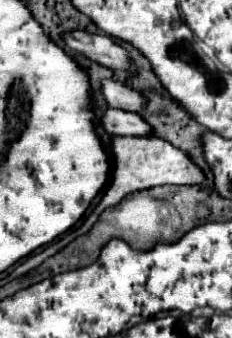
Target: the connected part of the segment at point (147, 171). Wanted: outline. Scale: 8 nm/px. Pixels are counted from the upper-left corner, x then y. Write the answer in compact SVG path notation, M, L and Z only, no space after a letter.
M114 137L112 151L114 151L114 163L116 163L116 167L114 167L112 183L106 189L102 201L94 207L92 213L87 216L86 221L76 231L71 231L62 239L58 238L54 243L47 245L41 252L34 254L32 261L24 263L24 267L32 270L36 269L42 261L55 255L64 245L68 245L77 237L86 234L90 230L90 227L96 223L98 215L104 209L120 203L126 195L130 195L134 191L144 191L144 189L158 187L158 185L202 185L206 181L204 171L190 159L190 155L186 155L186 151L170 145L168 141L164 141L160 137L146 137L146 139L140 139L140 137Z

